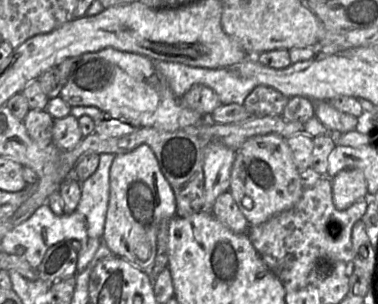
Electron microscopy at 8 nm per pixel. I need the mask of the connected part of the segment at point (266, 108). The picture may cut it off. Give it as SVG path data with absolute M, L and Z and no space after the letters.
M258 84L246 97L243 106L255 116L281 116L289 99L272 87Z

